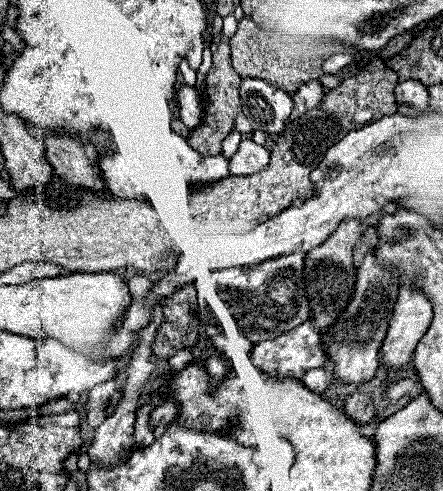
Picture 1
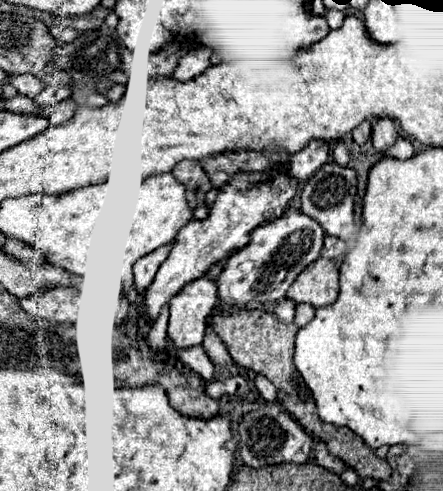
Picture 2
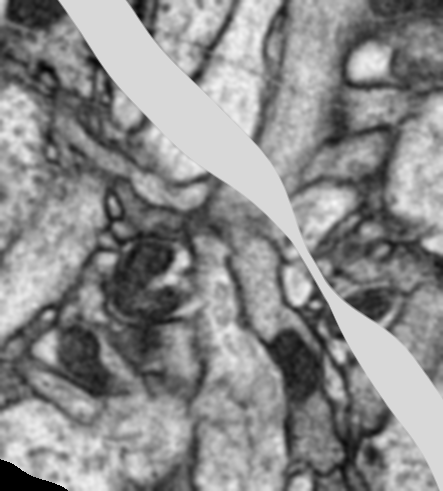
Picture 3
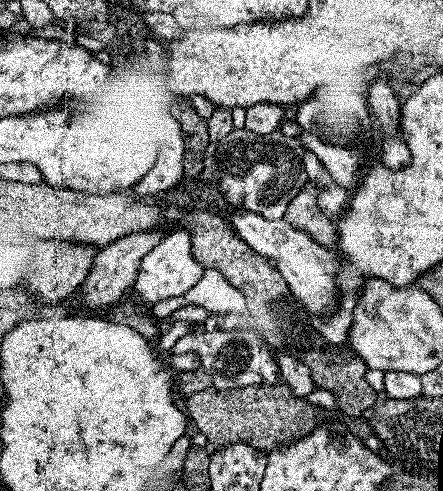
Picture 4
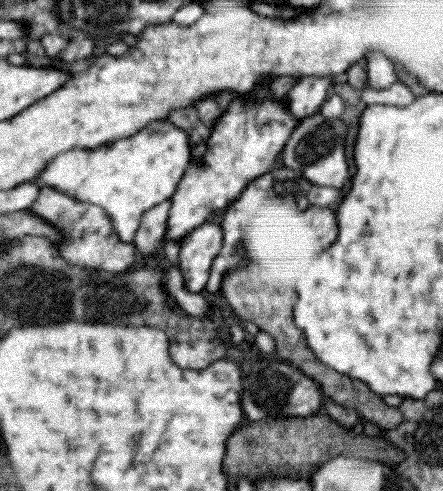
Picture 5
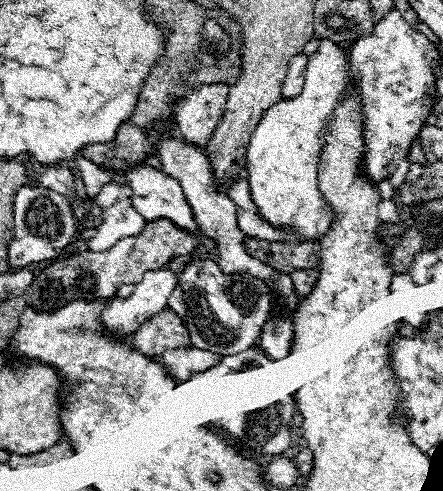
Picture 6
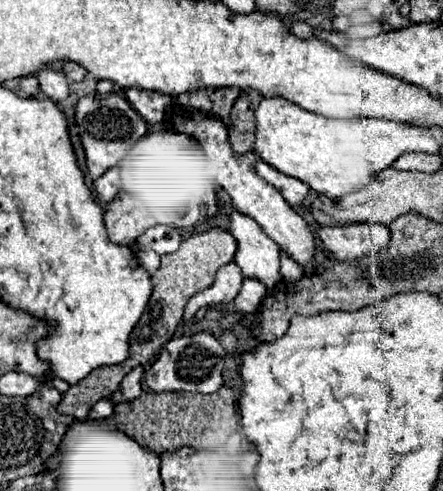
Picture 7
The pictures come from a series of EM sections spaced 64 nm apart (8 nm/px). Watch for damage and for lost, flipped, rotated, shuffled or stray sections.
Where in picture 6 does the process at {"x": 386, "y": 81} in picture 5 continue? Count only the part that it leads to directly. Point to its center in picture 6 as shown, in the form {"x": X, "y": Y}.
{"x": 280, "y": 473}

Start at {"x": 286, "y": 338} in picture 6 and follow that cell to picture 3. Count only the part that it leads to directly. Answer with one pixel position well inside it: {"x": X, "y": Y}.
{"x": 102, "y": 264}

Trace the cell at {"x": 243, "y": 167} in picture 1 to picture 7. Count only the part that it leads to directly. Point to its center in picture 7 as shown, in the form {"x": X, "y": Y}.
{"x": 228, "y": 280}

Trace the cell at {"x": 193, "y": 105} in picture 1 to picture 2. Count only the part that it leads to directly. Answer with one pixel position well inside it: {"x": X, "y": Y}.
{"x": 196, "y": 360}

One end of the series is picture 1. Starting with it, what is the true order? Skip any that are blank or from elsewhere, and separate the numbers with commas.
1, 3, 4, 6, 7, 2, 5

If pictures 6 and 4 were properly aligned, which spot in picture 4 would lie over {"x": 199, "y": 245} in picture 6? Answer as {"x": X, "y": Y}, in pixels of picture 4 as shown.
{"x": 207, "y": 212}

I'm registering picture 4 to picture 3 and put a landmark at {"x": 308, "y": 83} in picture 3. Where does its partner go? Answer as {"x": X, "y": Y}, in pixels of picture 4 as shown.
{"x": 47, "y": 218}

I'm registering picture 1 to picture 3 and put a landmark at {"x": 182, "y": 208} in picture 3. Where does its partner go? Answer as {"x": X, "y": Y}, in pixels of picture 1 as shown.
{"x": 160, "y": 290}

